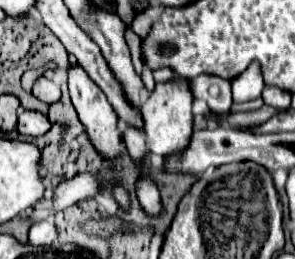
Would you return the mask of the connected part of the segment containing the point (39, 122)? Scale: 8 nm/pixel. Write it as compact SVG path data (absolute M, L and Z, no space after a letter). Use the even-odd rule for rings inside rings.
M20 110L18 112L18 132L28 134L28 136L40 136L50 130L48 116L36 110Z

